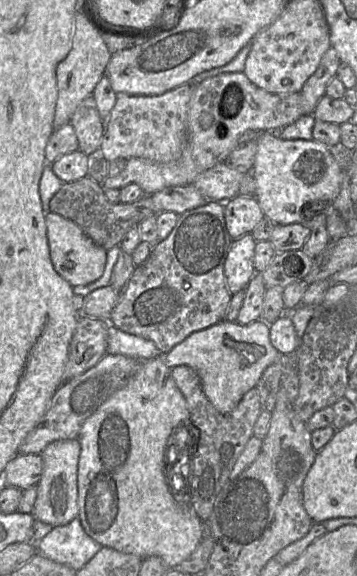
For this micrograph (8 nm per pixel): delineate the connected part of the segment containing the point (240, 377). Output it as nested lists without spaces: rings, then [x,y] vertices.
[[[223,319],[192,333],[162,357],[170,369],[180,365],[193,369],[214,408],[220,413],[228,413],[238,405],[245,393],[256,387],[264,371],[283,357],[270,342],[269,325],[261,319],[248,325]]]

